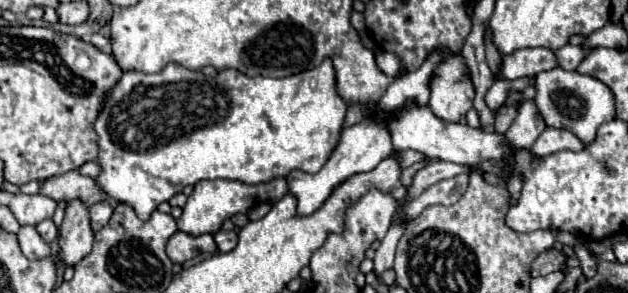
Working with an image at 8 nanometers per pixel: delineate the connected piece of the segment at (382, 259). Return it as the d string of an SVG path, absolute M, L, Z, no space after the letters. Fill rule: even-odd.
M392 226L392 228L388 230L386 238L382 240L382 244L380 244L380 248L376 250L376 256L374 256L374 272L376 272L376 274L382 274L384 270L392 268L396 244L398 244L402 232L404 232L404 226Z

